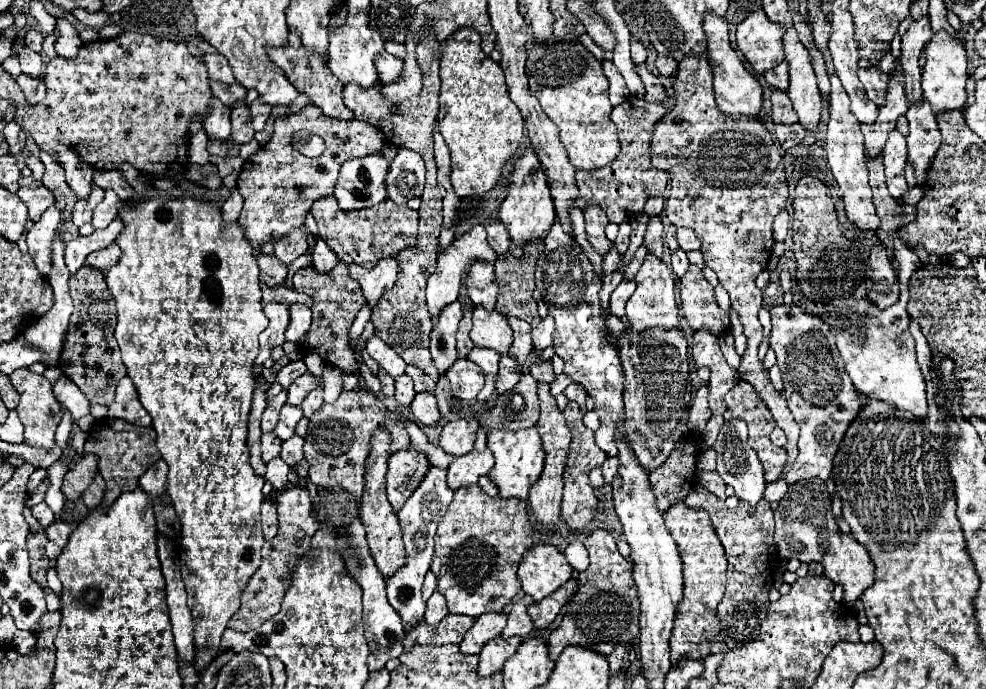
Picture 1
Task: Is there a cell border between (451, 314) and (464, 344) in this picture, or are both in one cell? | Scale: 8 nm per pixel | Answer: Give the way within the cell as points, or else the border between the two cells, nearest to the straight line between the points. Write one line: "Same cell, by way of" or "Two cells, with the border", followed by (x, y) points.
Two cells, with the border (458, 359), (456, 349), (456, 333), (459, 324), (463, 319), (464, 310)

